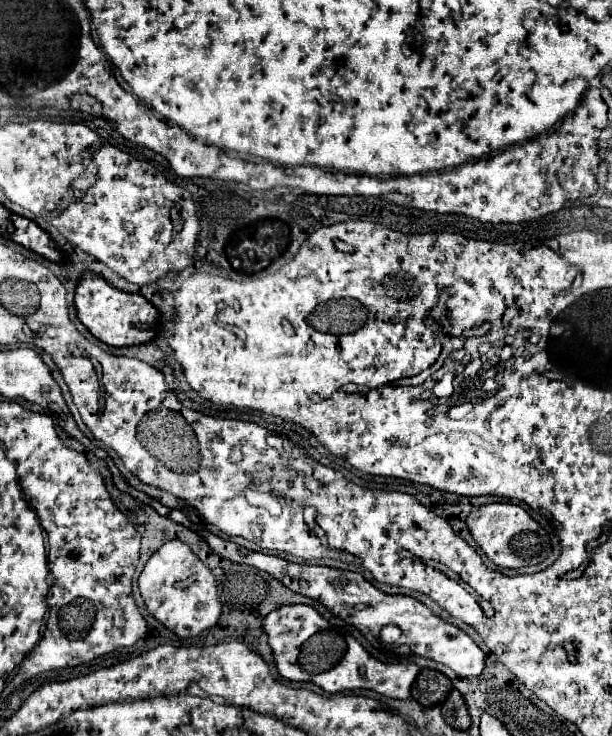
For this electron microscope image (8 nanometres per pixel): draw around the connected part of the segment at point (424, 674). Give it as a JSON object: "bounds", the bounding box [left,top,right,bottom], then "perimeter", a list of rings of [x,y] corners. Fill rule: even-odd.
{"bounds":[411,667,451,707],"perimeter":[[[419,667],[419,669],[421,671],[415,679],[411,697],[423,707],[441,705],[447,695],[447,689],[451,689],[451,679],[437,669],[429,669],[429,667]]]}

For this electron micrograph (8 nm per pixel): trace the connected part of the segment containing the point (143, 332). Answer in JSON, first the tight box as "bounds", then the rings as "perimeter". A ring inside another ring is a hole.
{"bounds":[75,275,161,347],"perimeter":[[[83,275],[75,293],[75,307],[79,321],[103,343],[111,347],[133,347],[149,343],[161,331],[159,311],[143,295],[131,295],[111,287],[103,277]]]}

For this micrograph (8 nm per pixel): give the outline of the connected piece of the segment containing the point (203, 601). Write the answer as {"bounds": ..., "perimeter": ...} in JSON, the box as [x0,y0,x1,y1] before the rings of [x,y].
{"bounds":[139,539,221,637],"perimeter":[[[181,539],[163,543],[157,553],[149,557],[139,575],[139,591],[149,613],[179,637],[201,635],[205,629],[215,627],[221,617],[215,575],[189,551],[187,543],[181,543]]]}

